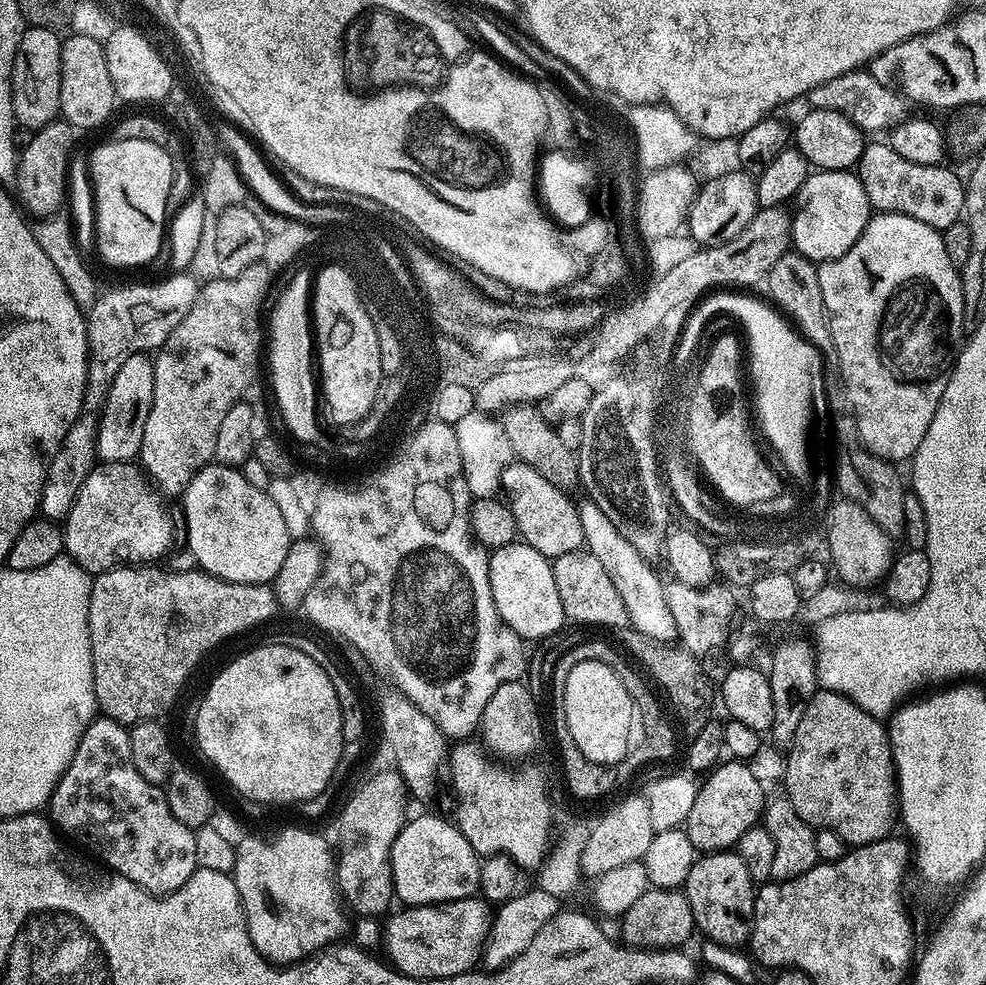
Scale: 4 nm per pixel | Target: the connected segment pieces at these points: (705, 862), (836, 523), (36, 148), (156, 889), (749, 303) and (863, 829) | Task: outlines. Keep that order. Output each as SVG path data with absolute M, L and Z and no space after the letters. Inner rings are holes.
M725 850L701 855L694 862L694 866L690 866L690 874L682 886L682 891L690 902L690 914L699 935L701 932L704 935L702 937L709 941L734 949L749 943L757 889L739 852Z
M849 503L840 504L834 508L832 514L832 525L830 535L832 535L833 556L836 556L835 563L830 567L833 573L840 575L840 580L844 584L849 584L852 588L872 588L876 583L883 581L889 570L892 568L894 551L892 552L893 537L862 510L862 506L853 506Z
M60 118L42 129L33 131L31 136L32 141L25 148L23 145L18 156L14 177L17 192L15 195L25 213L33 212L36 216L44 216L40 218L52 218L59 213L56 211L60 207L63 209L66 204L66 189L69 187L68 155L78 144L78 132L67 120Z
M93 722L88 725L78 742L78 750L70 766L52 791L50 819L65 837L73 836L78 843L85 844L93 852L93 857L101 856L96 858L103 861L111 871L130 878L130 882L154 896L168 896L171 892L177 892L196 872L198 865L195 831L182 826L182 822L178 822L178 818L170 814L167 791L159 784L146 782L146 778L138 774L127 739L120 738L120 741L112 740L109 744L100 744L98 724Z
M720 290L715 294L709 295L707 298L701 299L699 305L704 307L704 312L708 312L708 308L712 308L712 312L716 317L719 317L718 311L716 308L732 308L732 318L735 318L737 321L741 320L744 323L744 332L748 335L748 344L746 340L746 356L752 359L752 384L750 380L750 388L756 391L756 408L754 404L754 412L760 415L760 428L764 431L764 436L769 440L771 447L782 448L782 446L796 446L796 444L790 444L790 442L796 442L800 438L800 428L804 428L804 416L806 416L806 408L808 408L808 400L810 400L810 392L814 392L816 388L816 402L826 402L826 381L824 378L824 370L822 367L822 357L819 352L817 352L816 347L811 344L808 340L805 340L799 332L796 331L795 327L775 307L763 304L760 300L755 300L754 297L748 296L752 294L737 294L732 290Z
M817 690L810 698L801 720L798 721L798 730L794 730L794 738L788 754L788 765L784 768L784 788L788 791L785 792L786 799L794 806L794 810L798 810L798 818L802 818L806 823L812 825L813 829L825 828L826 830L834 830L834 834L838 834L838 838L842 838L845 845L848 846L878 842L885 839L893 831L892 823L897 823L898 820L896 766L892 763L892 747L888 744L888 729L877 717L871 716L869 712L862 711L853 700L846 698L842 694L827 690Z

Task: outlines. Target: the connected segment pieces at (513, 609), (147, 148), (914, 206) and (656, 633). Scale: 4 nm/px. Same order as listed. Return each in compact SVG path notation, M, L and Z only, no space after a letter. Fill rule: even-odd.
M517 542L495 549L488 557L488 569L494 606L506 626L513 628L521 638L531 642L543 636L555 637L564 628L566 617L562 610L562 598L558 598L558 586L554 586L554 570L549 557L529 544Z
M138 141L97 143L92 152L90 177L95 195L95 247L106 263L120 268L150 263L159 254L160 243L162 246L166 240L168 198L174 192L168 186L168 157L159 148Z
M868 142L858 165L858 175L866 190L866 198L876 212L906 214L910 218L918 218L918 222L926 222L926 226L943 230L963 217L965 185L961 177L959 180L950 169L944 167L910 162L910 158L894 154L886 142Z
M584 502L579 505L579 509L586 551L602 562L606 574L610 574L610 582L614 582L614 590L622 594L622 606L626 606L629 625L650 639L675 641L674 614L670 614L670 606L666 602L665 585L660 584L659 574L644 561L641 549L622 538L622 534L618 534L616 527L610 523L610 518L606 518L598 506Z

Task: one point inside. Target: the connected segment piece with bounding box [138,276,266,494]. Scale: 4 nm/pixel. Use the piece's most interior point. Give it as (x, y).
(210, 359)

